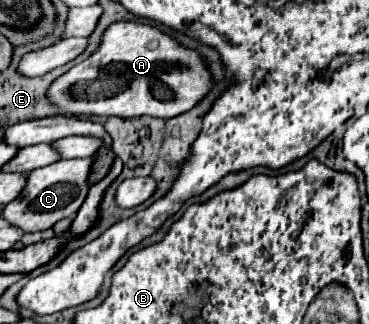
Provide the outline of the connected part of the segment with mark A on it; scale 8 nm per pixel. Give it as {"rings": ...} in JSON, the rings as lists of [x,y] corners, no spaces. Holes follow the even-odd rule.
{"rings":[[[112,23],[94,53],[54,79],[46,99],[66,115],[150,115],[168,119],[192,109],[210,89],[204,61],[152,25]],[[126,83],[126,87],[124,87]]]}

